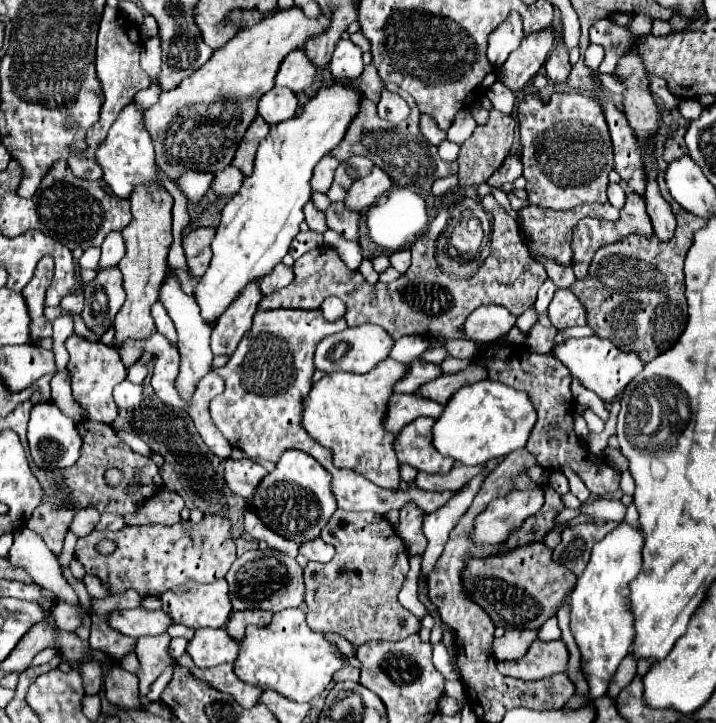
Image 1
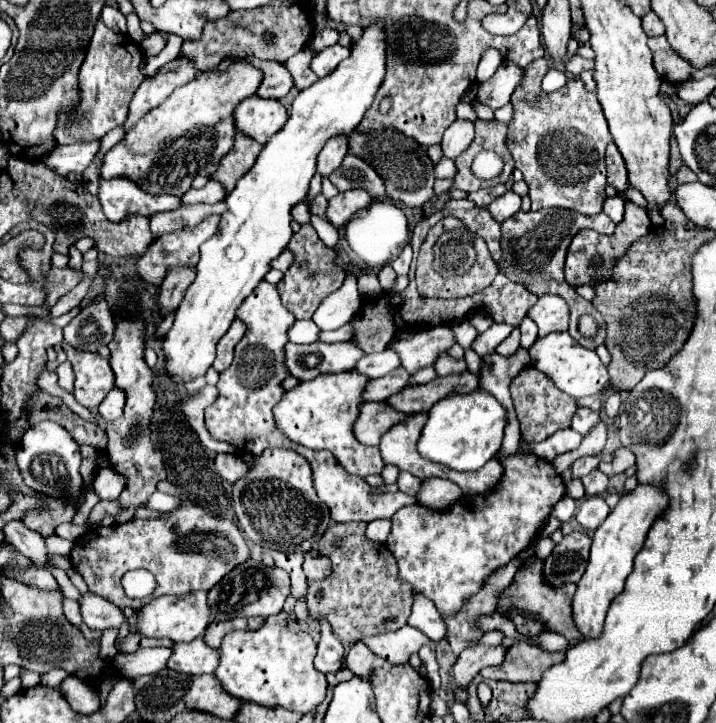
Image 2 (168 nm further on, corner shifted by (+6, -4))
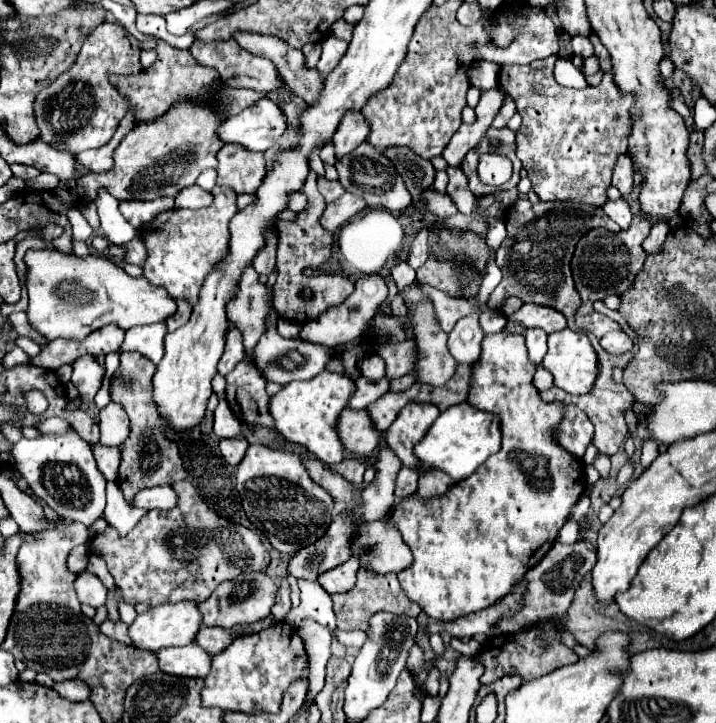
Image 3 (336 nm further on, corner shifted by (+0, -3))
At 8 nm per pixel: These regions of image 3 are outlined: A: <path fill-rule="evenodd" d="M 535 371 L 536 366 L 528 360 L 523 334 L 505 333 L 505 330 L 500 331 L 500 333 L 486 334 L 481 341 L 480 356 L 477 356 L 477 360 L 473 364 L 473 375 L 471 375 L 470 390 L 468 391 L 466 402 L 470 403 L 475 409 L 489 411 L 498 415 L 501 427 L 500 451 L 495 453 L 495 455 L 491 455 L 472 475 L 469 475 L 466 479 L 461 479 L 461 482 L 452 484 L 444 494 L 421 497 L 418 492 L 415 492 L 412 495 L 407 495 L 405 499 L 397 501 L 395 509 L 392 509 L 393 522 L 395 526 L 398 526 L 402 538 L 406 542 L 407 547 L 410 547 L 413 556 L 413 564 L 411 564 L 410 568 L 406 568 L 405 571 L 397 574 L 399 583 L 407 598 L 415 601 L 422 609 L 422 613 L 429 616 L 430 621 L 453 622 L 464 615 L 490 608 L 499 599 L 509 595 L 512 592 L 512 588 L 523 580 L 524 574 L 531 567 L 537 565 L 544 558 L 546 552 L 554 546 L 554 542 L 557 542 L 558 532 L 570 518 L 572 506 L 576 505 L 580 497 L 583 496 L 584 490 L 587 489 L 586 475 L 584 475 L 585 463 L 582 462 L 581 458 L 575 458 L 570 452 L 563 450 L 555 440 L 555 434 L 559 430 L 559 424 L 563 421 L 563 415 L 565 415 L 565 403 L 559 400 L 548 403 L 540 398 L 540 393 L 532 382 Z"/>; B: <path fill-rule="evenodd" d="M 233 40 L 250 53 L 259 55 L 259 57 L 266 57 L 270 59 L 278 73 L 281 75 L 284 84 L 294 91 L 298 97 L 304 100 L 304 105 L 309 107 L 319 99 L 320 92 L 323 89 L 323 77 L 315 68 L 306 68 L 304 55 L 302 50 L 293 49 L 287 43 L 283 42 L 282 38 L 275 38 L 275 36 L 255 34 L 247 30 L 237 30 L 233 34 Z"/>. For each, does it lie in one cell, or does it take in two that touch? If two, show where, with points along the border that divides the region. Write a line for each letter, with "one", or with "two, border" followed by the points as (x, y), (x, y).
A: one
B: one

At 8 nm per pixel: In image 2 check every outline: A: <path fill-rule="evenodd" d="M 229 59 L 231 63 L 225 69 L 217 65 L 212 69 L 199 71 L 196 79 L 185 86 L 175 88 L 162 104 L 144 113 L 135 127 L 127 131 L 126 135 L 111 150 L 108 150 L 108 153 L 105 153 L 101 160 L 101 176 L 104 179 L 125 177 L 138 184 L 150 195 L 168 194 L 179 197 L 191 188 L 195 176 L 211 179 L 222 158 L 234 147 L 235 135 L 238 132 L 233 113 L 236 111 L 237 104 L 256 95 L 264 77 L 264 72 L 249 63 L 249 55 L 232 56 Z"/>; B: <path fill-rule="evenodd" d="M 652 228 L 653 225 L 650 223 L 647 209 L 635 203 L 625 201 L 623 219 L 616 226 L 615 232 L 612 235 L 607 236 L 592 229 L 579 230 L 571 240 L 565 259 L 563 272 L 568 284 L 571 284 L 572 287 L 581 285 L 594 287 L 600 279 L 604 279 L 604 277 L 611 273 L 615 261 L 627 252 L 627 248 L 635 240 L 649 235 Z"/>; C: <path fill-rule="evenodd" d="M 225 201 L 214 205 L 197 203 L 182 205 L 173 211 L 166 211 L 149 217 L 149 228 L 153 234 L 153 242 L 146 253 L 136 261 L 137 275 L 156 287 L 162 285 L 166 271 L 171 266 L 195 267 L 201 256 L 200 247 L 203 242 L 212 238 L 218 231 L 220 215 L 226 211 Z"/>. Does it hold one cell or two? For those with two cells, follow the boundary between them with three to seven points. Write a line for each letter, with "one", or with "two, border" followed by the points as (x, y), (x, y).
A: one
B: one
C: two, border (219, 215), (210, 215), (193, 227), (183, 227), (153, 239)

